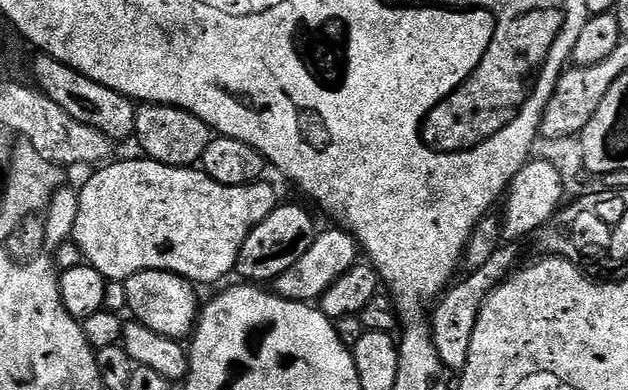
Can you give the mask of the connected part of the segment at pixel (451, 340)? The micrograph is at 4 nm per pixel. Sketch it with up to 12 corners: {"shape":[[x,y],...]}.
{"shape":[[502,246],[430,312],[438,358],[463,372],[478,314],[521,263]]}

